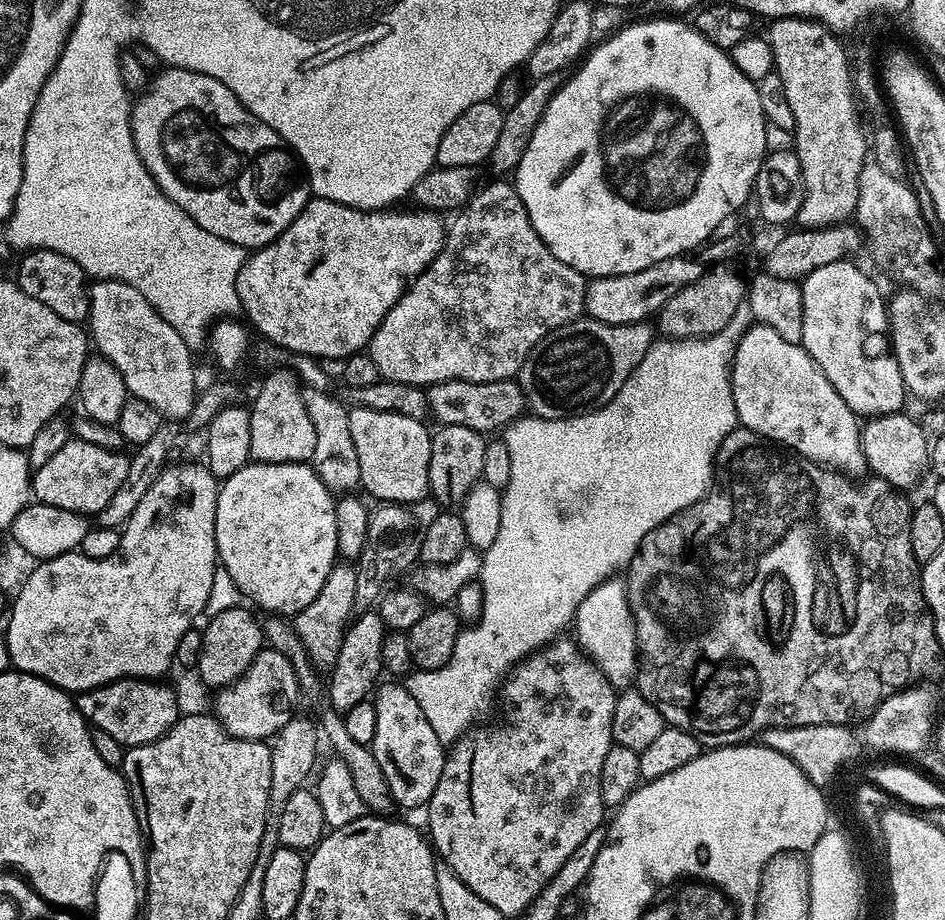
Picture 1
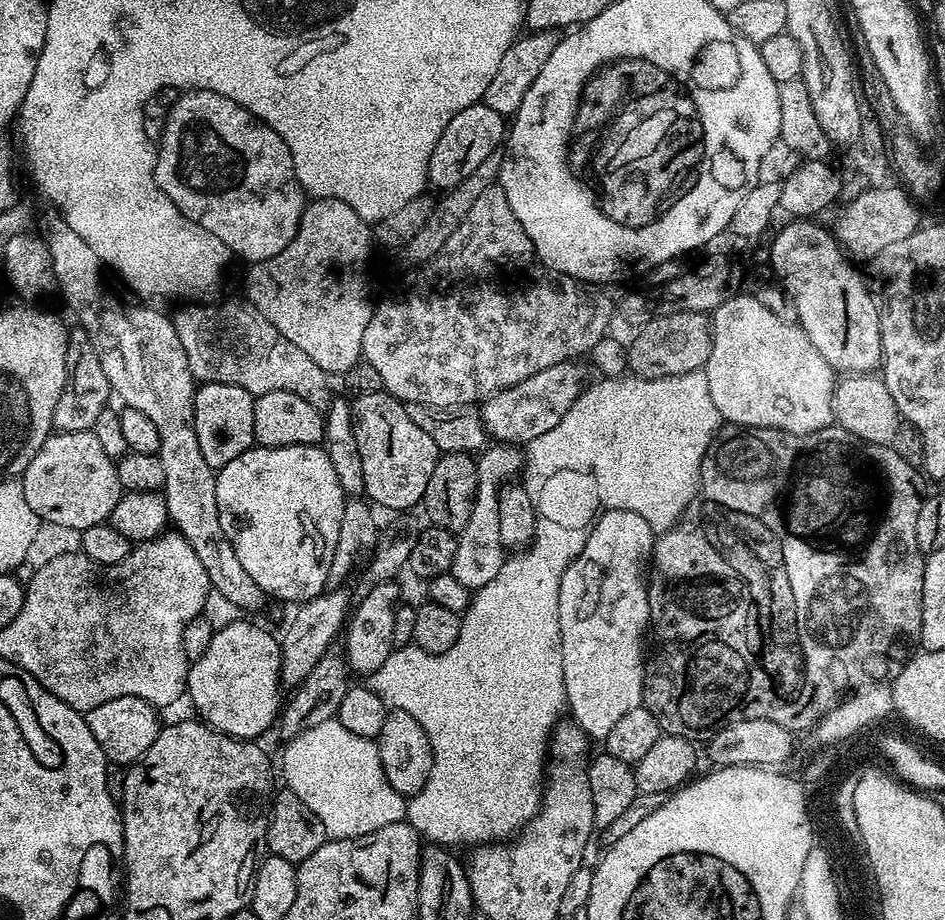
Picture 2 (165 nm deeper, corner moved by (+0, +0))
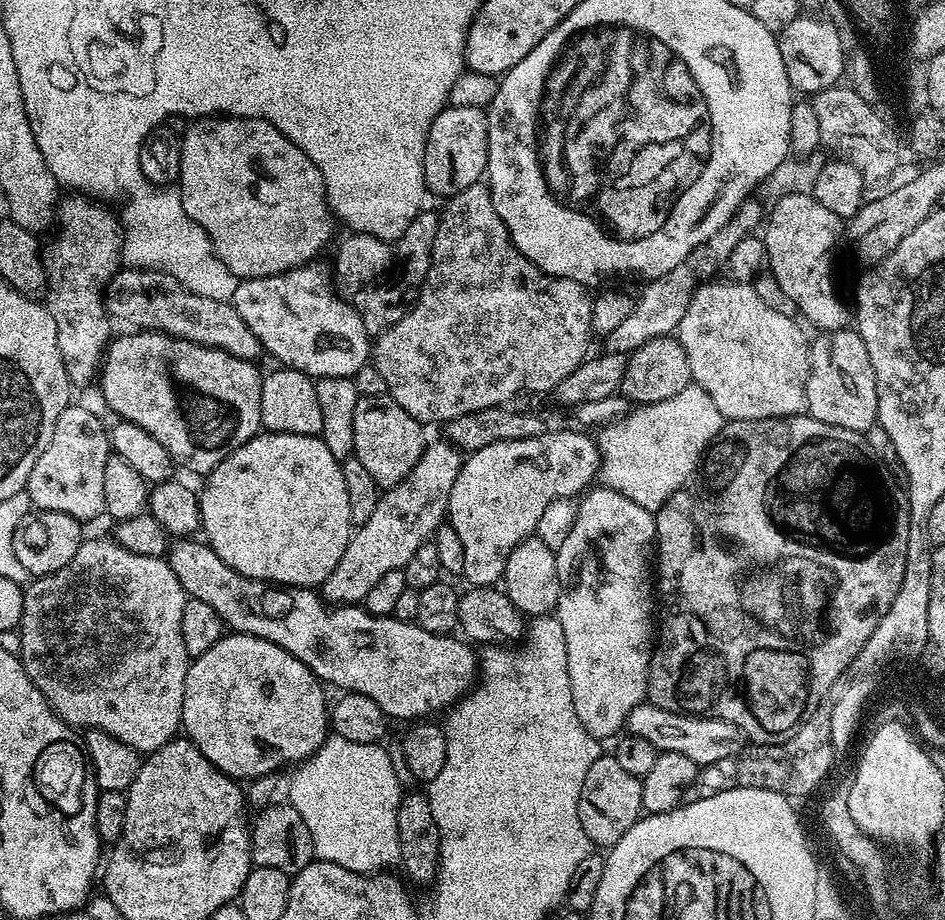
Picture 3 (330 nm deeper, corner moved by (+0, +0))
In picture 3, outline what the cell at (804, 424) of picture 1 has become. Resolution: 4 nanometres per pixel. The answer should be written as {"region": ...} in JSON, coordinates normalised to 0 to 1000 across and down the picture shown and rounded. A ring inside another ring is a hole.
{"region":[[[763,302],[763,304],[753,304],[750,309],[748,307],[742,308],[732,318],[730,328],[726,333],[726,341],[722,341],[717,368],[728,386],[735,421],[747,424],[747,428],[751,428],[751,433],[756,433],[756,441],[760,441],[760,446],[767,454],[770,457],[805,457],[820,452],[840,452],[852,447],[851,429],[857,402],[857,389],[855,388],[857,370],[856,366],[851,366],[850,359],[840,349],[838,343],[823,341],[823,337],[815,337],[815,333],[811,333],[811,328],[806,328],[806,324],[802,324],[800,314],[795,308],[782,309],[780,304]]]}

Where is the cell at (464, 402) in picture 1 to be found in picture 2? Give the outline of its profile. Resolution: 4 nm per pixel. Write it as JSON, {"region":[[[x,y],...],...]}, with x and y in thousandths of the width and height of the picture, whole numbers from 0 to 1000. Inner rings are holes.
{"region":[[[600,391],[578,402],[569,402],[569,407],[561,407],[561,411],[516,432],[506,443],[515,473],[530,483],[558,485],[565,476],[586,467],[620,421],[618,404],[612,397]]]}

